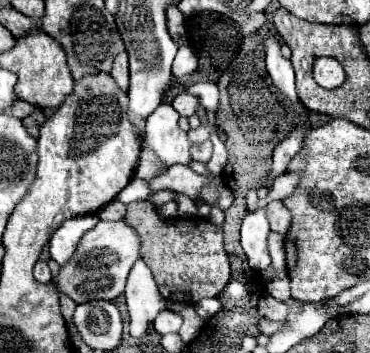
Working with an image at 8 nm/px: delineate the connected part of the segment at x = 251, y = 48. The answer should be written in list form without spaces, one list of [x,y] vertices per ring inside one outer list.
[[[251,35],[243,41],[239,55],[235,57],[235,63],[229,65],[229,69],[219,77],[217,87],[221,91],[215,127],[227,135],[225,147],[229,151],[229,163],[223,171],[225,185],[233,191],[235,203],[225,211],[225,251],[237,257],[245,257],[241,243],[239,243],[239,227],[243,217],[247,215],[247,203],[245,195],[249,189],[259,189],[265,185],[269,167],[271,167],[271,155],[273,149],[293,131],[293,127],[303,125],[303,137],[309,135],[309,111],[299,105],[295,107],[269,79],[269,73],[265,71],[265,51],[261,47],[261,39],[257,35]]]

